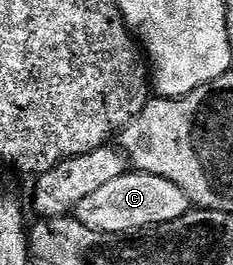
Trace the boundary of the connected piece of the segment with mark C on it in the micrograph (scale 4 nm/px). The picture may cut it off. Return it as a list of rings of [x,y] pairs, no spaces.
[[[126,172],[119,176],[119,180],[111,180],[111,184],[98,188],[93,195],[81,201],[75,217],[87,224],[87,228],[101,232],[131,232],[179,220],[179,216],[183,216],[190,208],[189,197],[183,192],[183,188],[179,188],[179,184],[171,184],[171,180],[163,180],[163,176]]]

